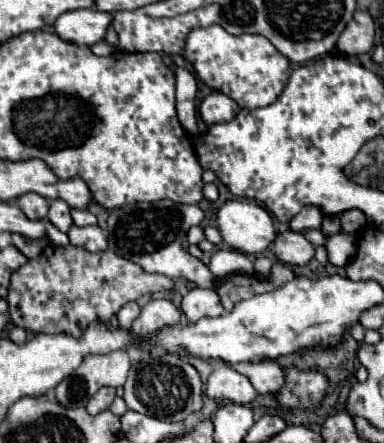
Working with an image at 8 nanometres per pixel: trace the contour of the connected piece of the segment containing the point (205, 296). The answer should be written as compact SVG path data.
M201 287L191 289L183 297L181 309L185 311L189 323L191 323L191 319L201 319L201 317L207 317L207 315L215 317L215 315L223 315L225 313L219 295L215 291L211 291L211 289L201 289Z

